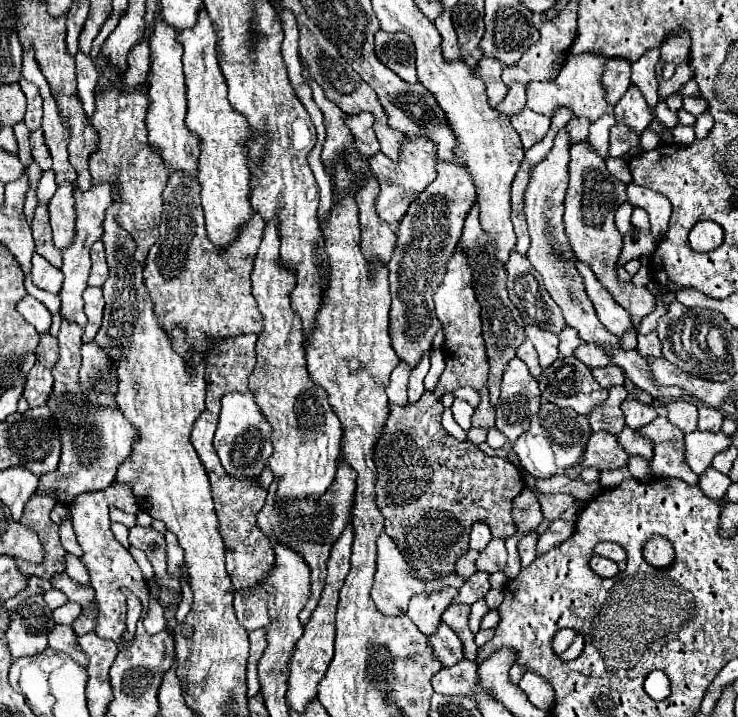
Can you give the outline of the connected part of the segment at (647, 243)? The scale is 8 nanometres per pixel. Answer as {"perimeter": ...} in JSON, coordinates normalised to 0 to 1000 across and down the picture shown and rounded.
{"perimeter":[[[856,319],[846,331],[846,344],[843,344],[843,353],[840,353],[837,367],[846,370],[854,361],[862,361],[864,356],[883,356],[886,347],[889,347],[889,336],[886,336],[886,331],[883,331],[881,322]]]}

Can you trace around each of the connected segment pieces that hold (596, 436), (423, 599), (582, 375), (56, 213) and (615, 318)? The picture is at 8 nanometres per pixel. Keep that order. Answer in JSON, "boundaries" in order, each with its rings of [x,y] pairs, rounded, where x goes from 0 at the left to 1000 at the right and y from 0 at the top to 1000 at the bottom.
{"boundaries":[[[[810,601],[810,604],[802,604],[802,609],[797,615],[791,643],[783,651],[770,654],[767,662],[775,665],[775,668],[783,668],[786,657],[791,651],[808,651],[810,657],[840,654],[840,651],[848,649],[848,643],[851,643],[851,635],[840,623],[837,609],[824,604],[824,601]]],[[[604,819],[596,827],[572,827],[564,830],[556,838],[553,847],[553,861],[561,866],[561,872],[575,883],[575,886],[585,886],[591,883],[599,855],[604,852],[604,847],[612,841],[612,835],[621,830],[621,821]]],[[[778,495],[775,498],[759,498],[753,506],[740,512],[734,523],[729,526],[729,537],[734,545],[734,559],[753,562],[759,568],[775,568],[786,579],[797,579],[805,568],[818,562],[824,556],[824,545],[808,537],[808,529],[802,526],[799,515],[783,503]]],[[[100,255],[79,258],[73,275],[65,283],[65,300],[68,300],[68,317],[73,325],[73,342],[84,350],[89,347],[100,333]]],[[[780,361],[780,375],[791,389],[791,400],[797,406],[797,417],[802,420],[808,439],[813,445],[813,450],[832,464],[835,470],[843,470],[843,464],[848,459],[856,459],[854,442],[848,437],[848,431],[843,431],[840,425],[835,425],[835,420],[827,414],[827,409],[816,400],[816,395],[808,389],[808,384],[802,381],[802,375],[797,370],[791,370],[789,364]]]]}

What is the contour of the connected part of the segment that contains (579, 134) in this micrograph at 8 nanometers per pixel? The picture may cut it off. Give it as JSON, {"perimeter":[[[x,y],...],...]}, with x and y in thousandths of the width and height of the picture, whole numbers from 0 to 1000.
{"perimeter":[[[772,166],[767,172],[767,185],[770,185],[772,202],[794,197],[797,194],[797,177],[799,177],[799,172],[794,166]]]}

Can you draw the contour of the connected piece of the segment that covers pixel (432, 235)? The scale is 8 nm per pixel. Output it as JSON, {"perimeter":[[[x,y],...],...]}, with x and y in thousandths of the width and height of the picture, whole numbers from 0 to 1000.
{"perimeter":[[[599,225],[593,230],[593,247],[580,264],[556,286],[553,297],[539,317],[539,342],[534,347],[528,375],[528,473],[539,501],[558,515],[572,495],[585,487],[585,473],[593,464],[593,445],[588,437],[585,411],[596,397],[604,367],[615,353],[615,344],[626,328],[629,305],[642,286],[642,255],[629,236],[615,227]]]}

